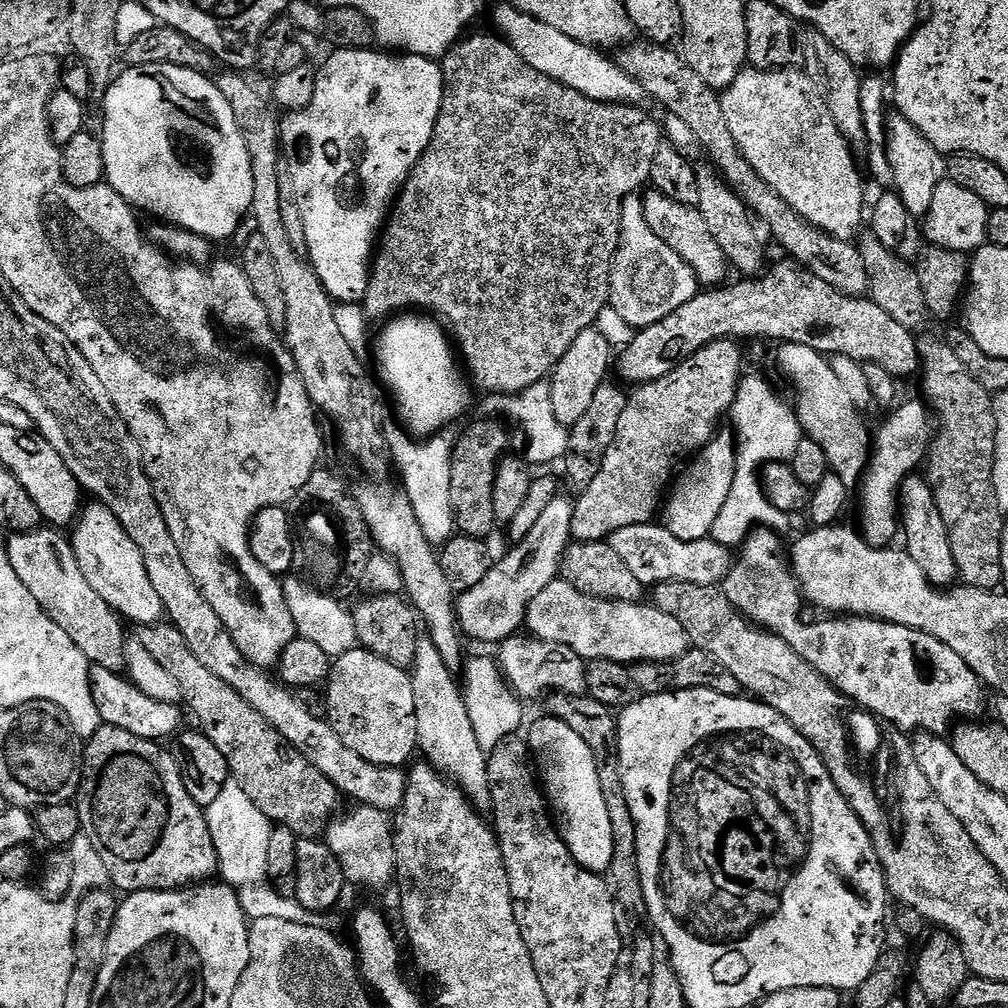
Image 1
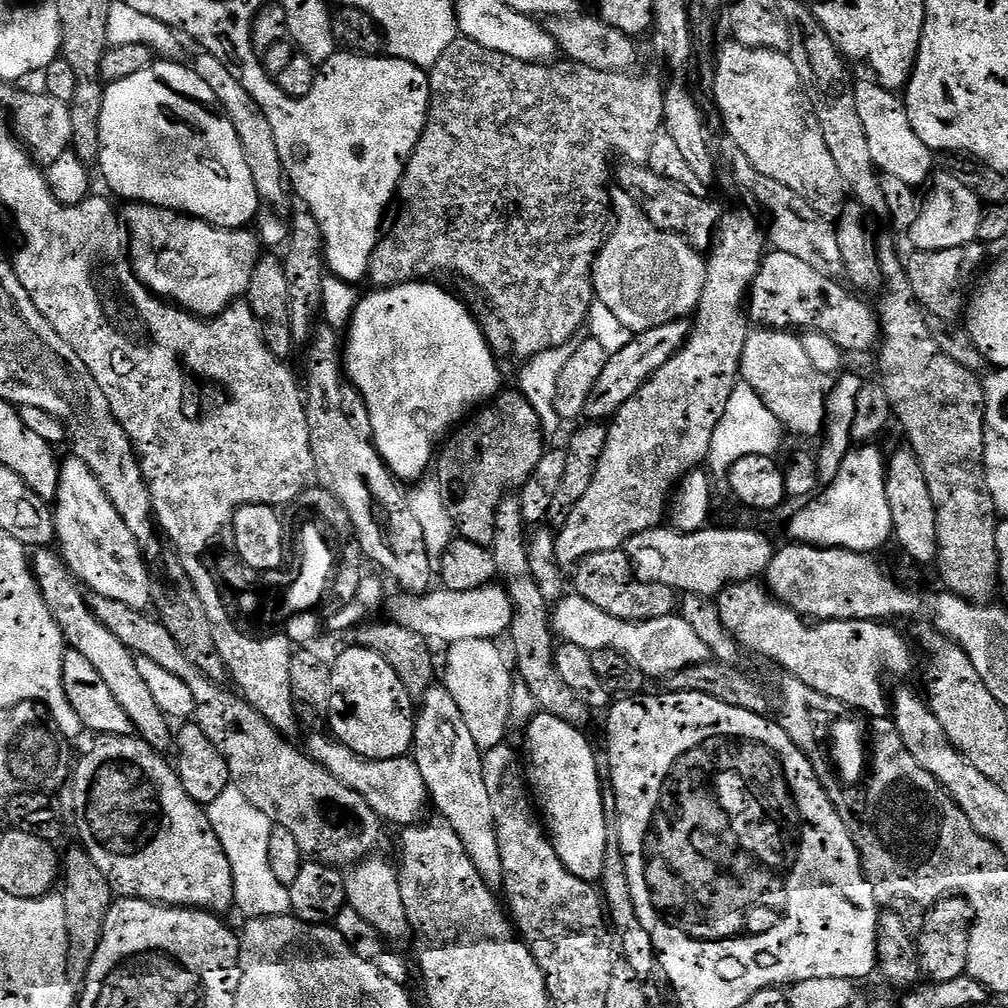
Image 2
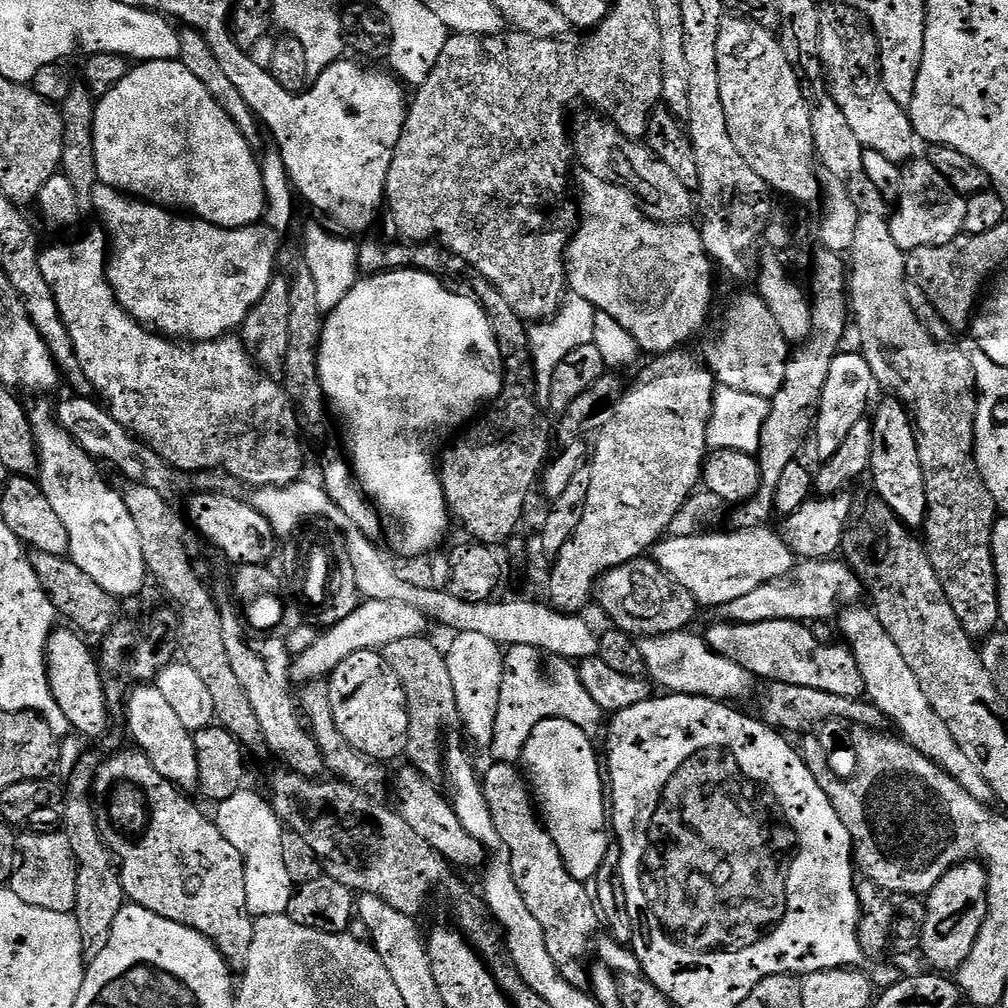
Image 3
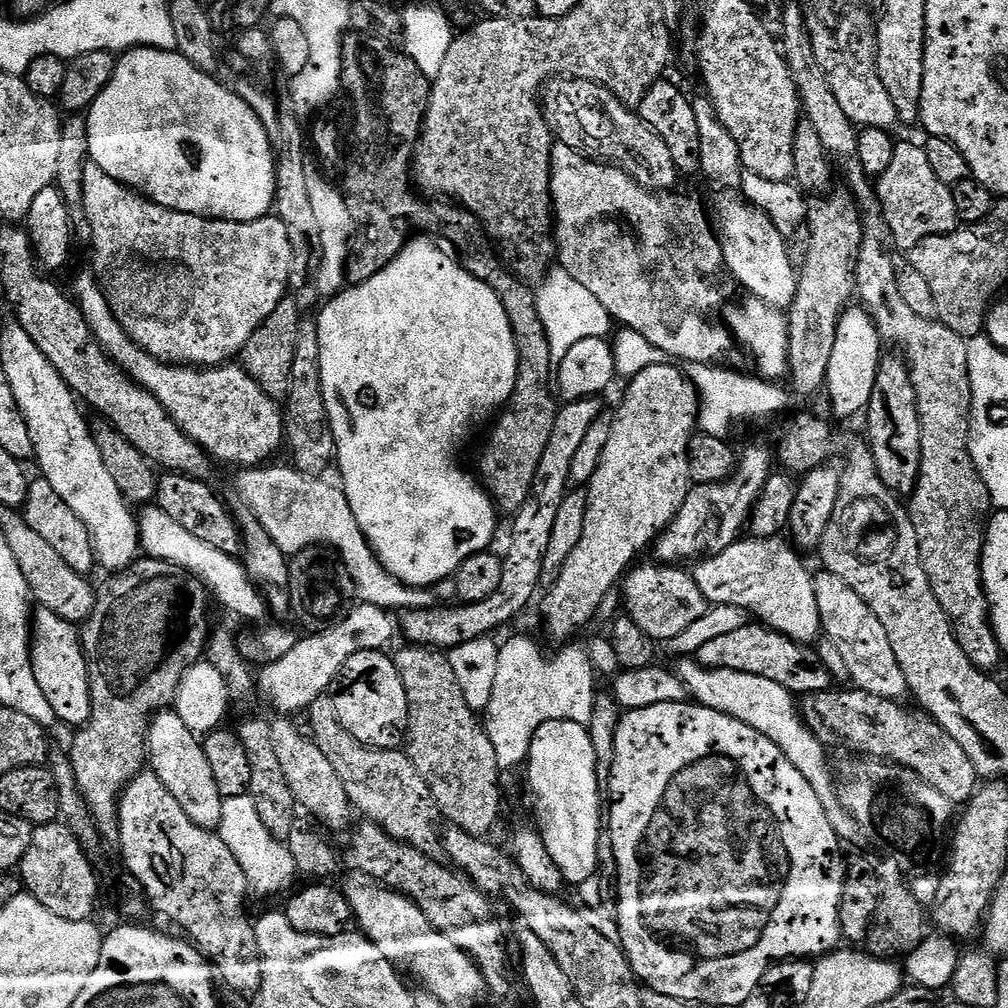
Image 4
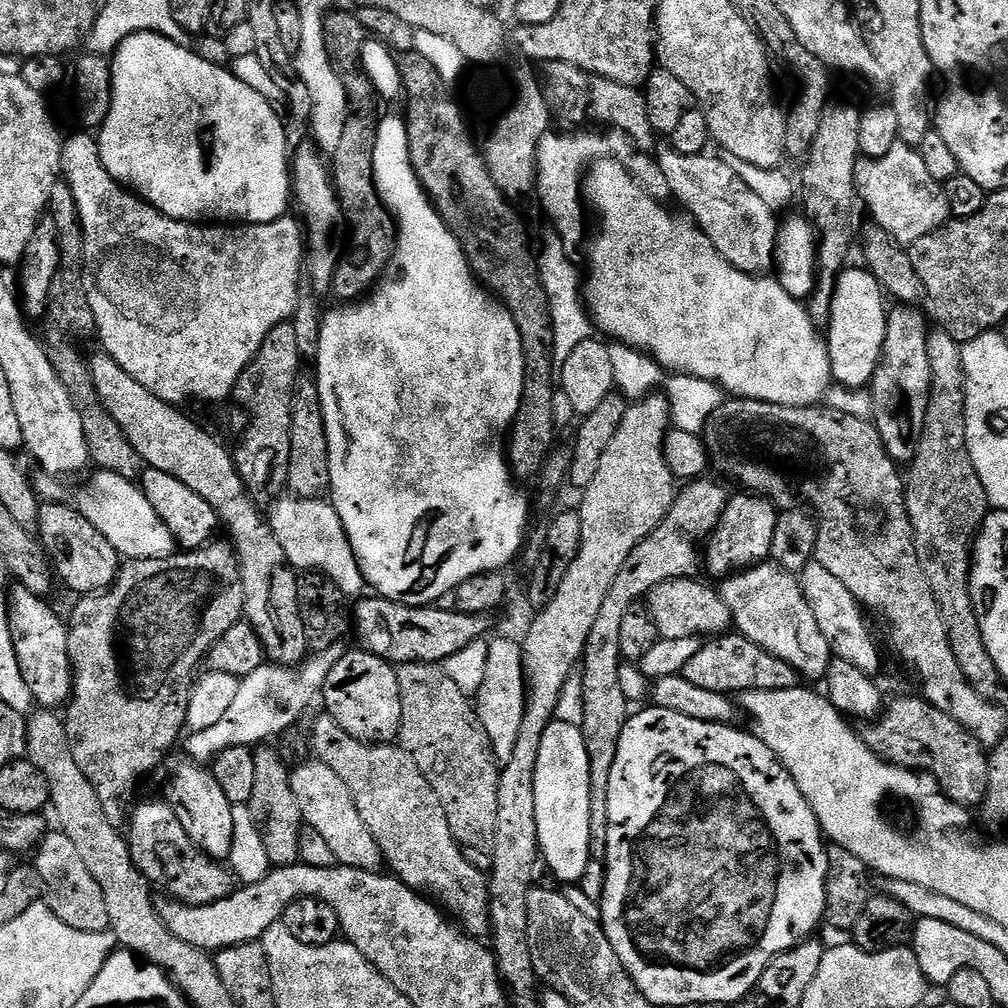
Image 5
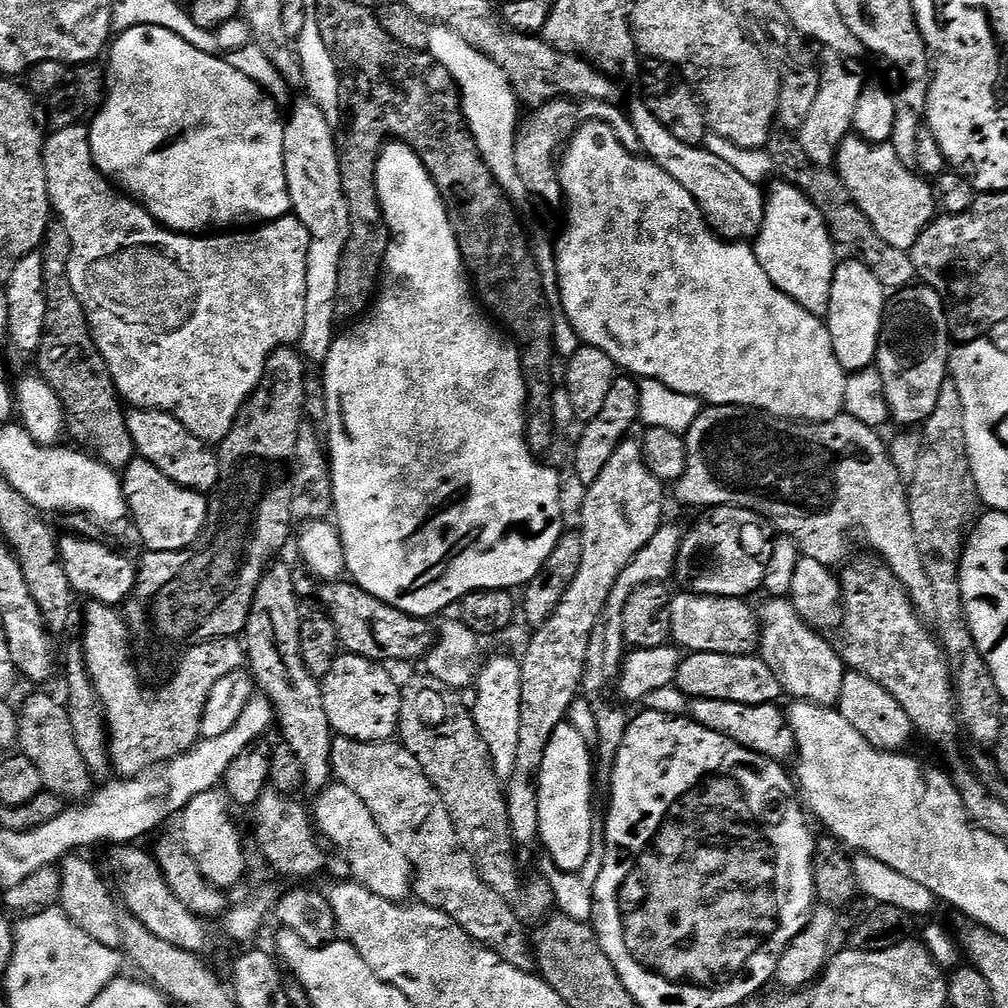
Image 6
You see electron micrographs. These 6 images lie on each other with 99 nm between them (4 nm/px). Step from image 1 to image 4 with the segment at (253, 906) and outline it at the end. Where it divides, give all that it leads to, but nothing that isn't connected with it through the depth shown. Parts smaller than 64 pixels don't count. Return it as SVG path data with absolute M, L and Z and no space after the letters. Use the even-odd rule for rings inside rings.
M247 794L225 797L222 818L219 820L218 834L230 852L234 854L246 875L249 891L253 895L270 896L286 889L297 877L296 863L285 843L272 836L262 818L258 817L255 799Z

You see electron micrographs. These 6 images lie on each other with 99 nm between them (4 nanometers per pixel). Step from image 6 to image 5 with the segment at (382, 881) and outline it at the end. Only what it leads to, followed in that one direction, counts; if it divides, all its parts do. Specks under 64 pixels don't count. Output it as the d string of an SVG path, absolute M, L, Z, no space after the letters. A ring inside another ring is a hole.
M312 758L308 761L309 764L297 763L290 772L294 798L298 798L305 825L322 834L323 840L330 845L330 850L334 850L337 865L376 872L379 864L385 863L384 854L374 834L370 834L366 822L362 822L362 814L358 814L358 806L354 806L354 798L346 782L342 782L342 778L338 778L338 774L334 774L334 770L330 770L330 766L321 760Z

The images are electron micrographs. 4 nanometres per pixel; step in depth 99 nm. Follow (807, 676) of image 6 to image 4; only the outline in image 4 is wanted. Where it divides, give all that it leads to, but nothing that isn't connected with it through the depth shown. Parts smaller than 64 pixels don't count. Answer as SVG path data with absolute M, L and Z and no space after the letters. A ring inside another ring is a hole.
M741 538L722 554L695 565L698 590L709 605L729 604L751 614L763 627L780 632L796 644L812 646L822 636L818 598L814 594L813 573L800 561L801 555L783 539Z

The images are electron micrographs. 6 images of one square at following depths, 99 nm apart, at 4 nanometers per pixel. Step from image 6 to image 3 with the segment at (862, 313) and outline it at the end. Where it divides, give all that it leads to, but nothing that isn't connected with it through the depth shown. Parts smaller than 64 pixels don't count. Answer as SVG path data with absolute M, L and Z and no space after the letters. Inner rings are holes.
M847 350L837 353L830 366L830 378L826 380L820 412L816 417L814 444L816 440L816 454L819 461L832 458L842 447L842 443L855 424L865 419L868 402L875 388L873 370L863 353L847 352Z

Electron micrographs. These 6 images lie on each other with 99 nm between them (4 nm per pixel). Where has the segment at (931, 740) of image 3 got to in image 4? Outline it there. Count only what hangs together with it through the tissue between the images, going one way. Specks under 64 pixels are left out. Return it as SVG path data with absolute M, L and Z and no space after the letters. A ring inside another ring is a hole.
M817 571L812 585L818 598L823 635L838 646L843 661L849 666L851 683L864 692L903 701L909 695L906 674L902 674L902 666L898 666L898 658L894 658L894 646L874 610L870 610L870 606L866 606L866 602L862 602L862 598L858 598L858 594L854 594L854 590L834 574Z

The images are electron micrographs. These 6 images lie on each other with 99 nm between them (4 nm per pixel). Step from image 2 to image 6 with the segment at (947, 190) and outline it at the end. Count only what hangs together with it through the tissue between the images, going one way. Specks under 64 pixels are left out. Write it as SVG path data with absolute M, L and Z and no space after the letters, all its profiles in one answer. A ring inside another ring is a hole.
M849 134L838 146L834 171L850 190L854 202L866 214L870 226L878 230L882 242L890 242L894 250L911 253L914 242L936 219L938 209L932 185L925 177L907 168L894 154L892 143L872 144L861 136Z

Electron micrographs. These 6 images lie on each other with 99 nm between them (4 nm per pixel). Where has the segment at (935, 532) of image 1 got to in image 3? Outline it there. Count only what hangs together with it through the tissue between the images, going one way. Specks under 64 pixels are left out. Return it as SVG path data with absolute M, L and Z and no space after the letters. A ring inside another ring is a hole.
M887 398L876 408L873 426L873 454L870 467L875 495L888 507L909 530L924 527L924 518L928 515L926 502L926 482L922 474L920 447L916 441L916 429L912 423L912 414L902 401Z

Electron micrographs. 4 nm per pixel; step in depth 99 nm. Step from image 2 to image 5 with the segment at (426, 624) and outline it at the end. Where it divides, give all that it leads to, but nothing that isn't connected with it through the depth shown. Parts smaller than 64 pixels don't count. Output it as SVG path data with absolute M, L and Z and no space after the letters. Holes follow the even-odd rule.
M339 643L328 647L325 651L315 652L305 659L304 663L295 668L283 668L280 664L265 662L254 674L243 677L238 686L238 695L234 698L234 703L226 710L226 718L218 722L218 726L210 726L210 730L192 732L188 740L188 752L193 756L191 759L197 765L204 766L215 760L218 754L224 750L230 750L234 746L260 746L271 738L279 738L288 727L295 725L300 719L299 716L311 706L317 703L325 686L326 678L329 677L330 670L340 661L345 653L345 647Z

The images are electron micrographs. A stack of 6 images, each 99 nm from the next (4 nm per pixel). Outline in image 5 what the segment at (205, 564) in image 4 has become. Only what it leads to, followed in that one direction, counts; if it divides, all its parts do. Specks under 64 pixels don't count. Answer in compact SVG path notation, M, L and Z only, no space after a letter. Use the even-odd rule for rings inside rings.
M97 471L96 489L78 503L78 511L114 546L116 555L124 560L164 560L176 555L176 535L158 518L154 506L133 481L118 474Z

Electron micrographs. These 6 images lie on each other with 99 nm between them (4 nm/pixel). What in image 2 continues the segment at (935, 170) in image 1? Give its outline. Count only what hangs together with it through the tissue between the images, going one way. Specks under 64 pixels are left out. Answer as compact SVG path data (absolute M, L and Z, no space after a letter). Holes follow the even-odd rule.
M872 78L857 79L854 87L858 114L866 130L866 142L870 146L870 158L874 158L877 169L885 175L899 178L915 189L927 185L934 168L934 152L926 146L926 142L922 142L922 138L918 138L901 97L893 89L883 88Z

